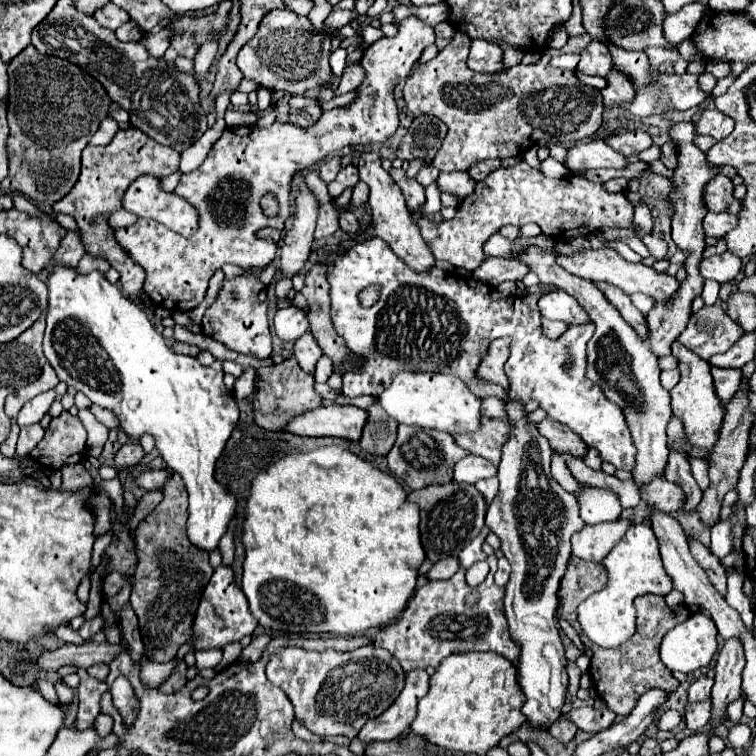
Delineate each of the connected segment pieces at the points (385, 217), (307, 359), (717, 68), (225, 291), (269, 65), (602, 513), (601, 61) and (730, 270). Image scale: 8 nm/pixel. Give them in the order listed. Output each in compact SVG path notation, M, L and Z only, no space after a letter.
M366 152L358 156L358 170L360 180L370 186L370 208L372 208L372 226L364 230L364 236L380 236L384 238L390 248L412 266L412 270L428 270L434 264L432 252L428 250L428 244L424 238L420 238L420 230L416 230L416 222L410 220L408 206L404 202L402 190L396 186L396 182L390 178L390 174L380 166L380 158L376 152Z
M306 332L294 342L294 358L304 370L314 372L314 366L320 356L322 356L322 348L316 344L316 338L310 332Z
M712 60L712 62L706 62L706 72L712 74L716 80L724 78L730 74L730 62L724 62L724 60Z
M240 276L234 280L226 280L222 286L218 300L210 306L210 310L202 318L202 332L234 352L250 354L260 360L270 358L272 340L270 328L266 320L266 286L258 280L258 276Z
M272 10L272 14L264 16L256 36L240 50L238 68L246 80L252 80L272 92L320 92L328 88L334 78L328 62L330 52L330 34L324 28L314 28L308 16L298 16L292 10Z
M556 450L552 456L554 456L552 458L552 476L566 492L574 494L574 498L580 504L580 518L586 524L600 524L600 522L620 518L622 504L620 504L620 498L612 490L578 482Z
M592 40L588 48L580 54L580 72L588 76L608 76L608 72L614 68L612 58L608 54L608 48L602 42Z
M724 252L720 256L704 258L698 266L700 266L700 274L704 278L712 278L712 280L724 284L724 282L730 282L736 278L736 274L742 268L742 262L732 252Z

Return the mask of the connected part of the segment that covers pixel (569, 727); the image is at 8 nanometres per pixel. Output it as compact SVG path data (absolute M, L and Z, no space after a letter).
M558 718L556 724L550 728L550 734L562 744L568 744L576 736L576 732L578 732L578 728L572 722L564 720L564 718Z

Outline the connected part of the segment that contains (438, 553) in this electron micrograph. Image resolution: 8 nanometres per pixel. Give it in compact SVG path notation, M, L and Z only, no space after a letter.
M464 482L424 486L420 490L410 492L408 500L420 506L422 544L428 560L432 562L438 562L448 556L458 556L460 550L468 546L468 542L472 542L474 536L480 534L488 510L488 504L480 494L480 490L476 490L474 484L464 484Z

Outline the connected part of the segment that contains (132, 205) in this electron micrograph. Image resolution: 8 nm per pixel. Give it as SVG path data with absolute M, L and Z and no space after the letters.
M144 176L144 178L138 178L130 188L128 188L128 194L124 194L124 208L140 218L152 218L156 222L162 222L166 224L168 228L172 228L174 232L182 234L182 236L194 236L200 228L200 214L198 210L182 196L178 196L176 192L166 192L162 190L160 186L162 178L156 178L156 176Z

